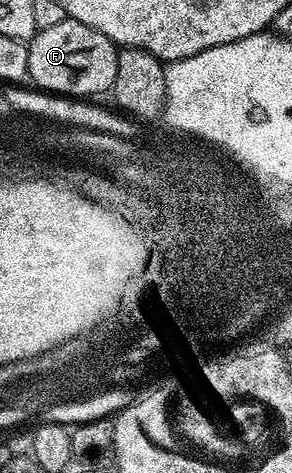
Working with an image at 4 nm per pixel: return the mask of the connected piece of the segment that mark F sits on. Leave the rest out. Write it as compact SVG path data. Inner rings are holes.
M69 17L54 28L37 30L27 47L28 78L33 87L69 96L107 95L113 89L118 74L118 47L90 24Z

